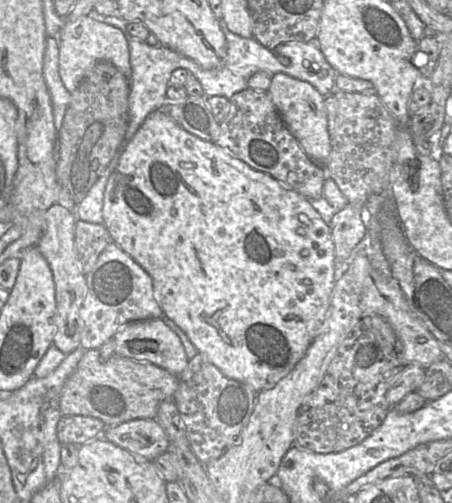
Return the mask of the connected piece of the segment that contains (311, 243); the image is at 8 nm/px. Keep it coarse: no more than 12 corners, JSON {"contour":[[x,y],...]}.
{"contour":[[151,112],[103,225],[223,375],[273,387],[335,282],[312,202]]}

